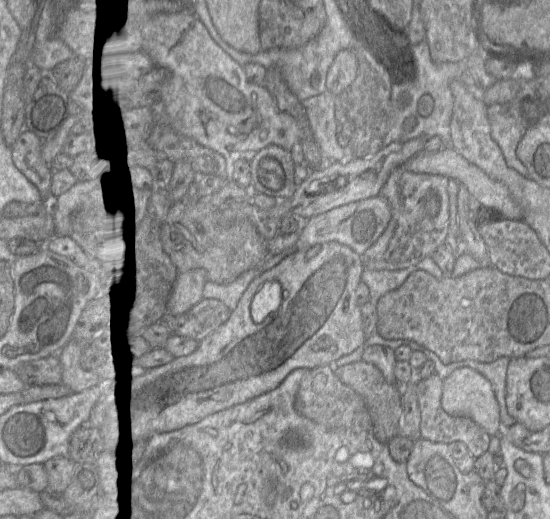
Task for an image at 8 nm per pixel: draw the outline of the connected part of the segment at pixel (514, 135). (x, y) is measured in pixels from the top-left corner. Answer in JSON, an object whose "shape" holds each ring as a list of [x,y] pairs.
{"shape":[[[493,104],[487,107],[491,136],[499,145],[506,164],[521,175],[528,177],[528,171],[516,155],[516,149],[527,128],[518,123],[508,112],[507,105]]]}

